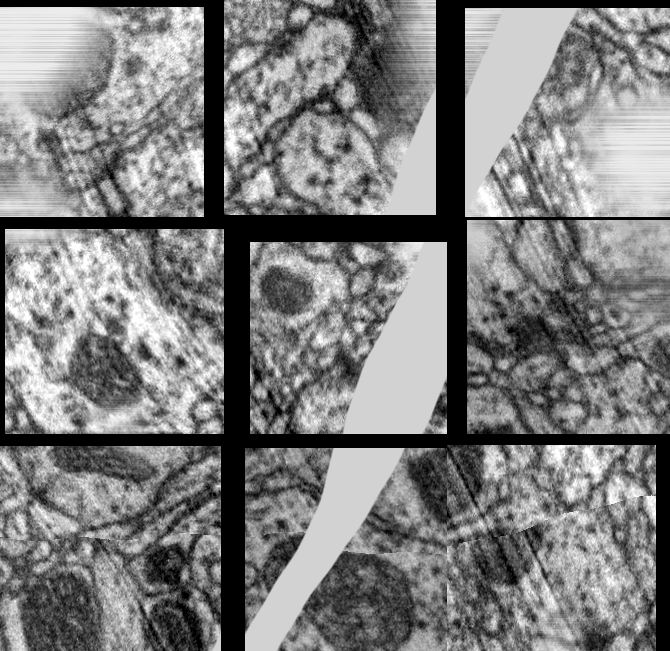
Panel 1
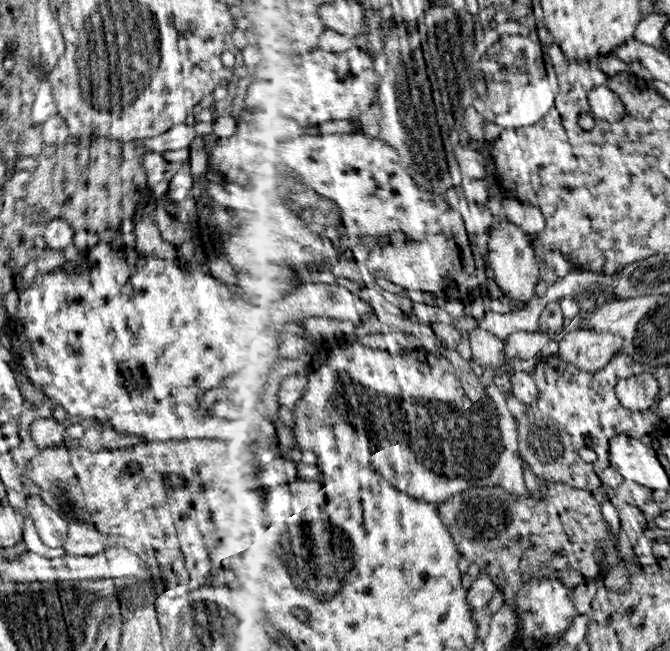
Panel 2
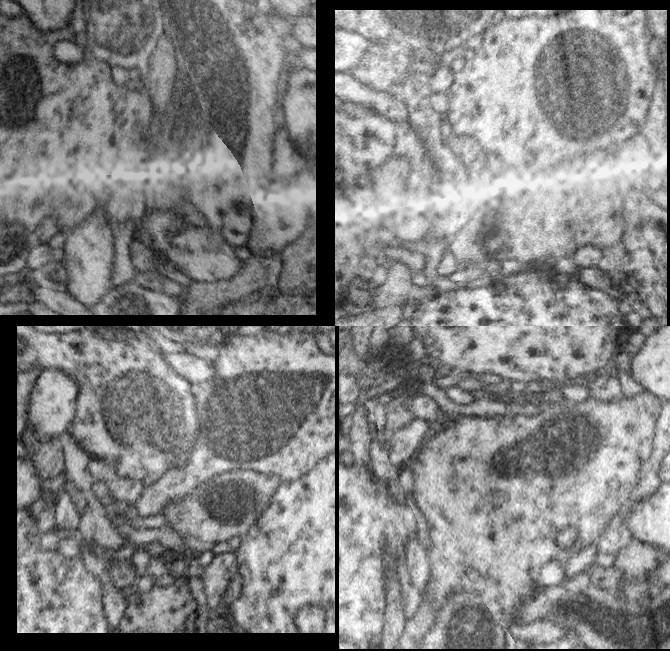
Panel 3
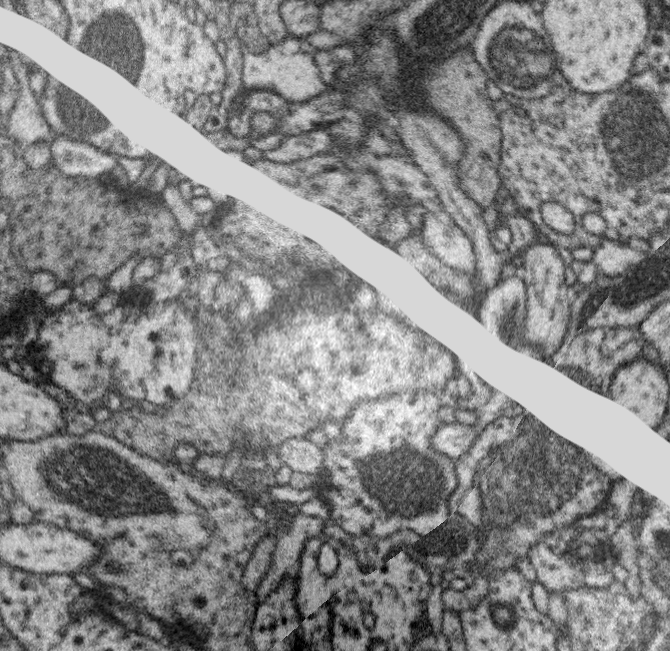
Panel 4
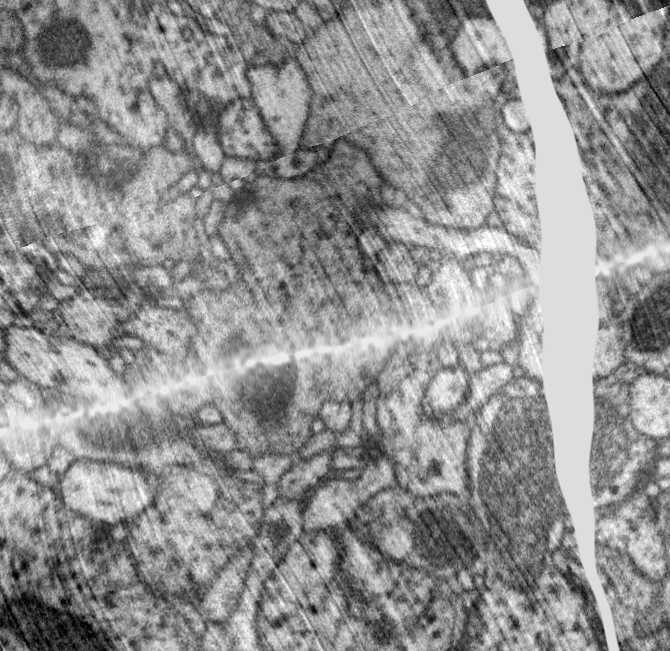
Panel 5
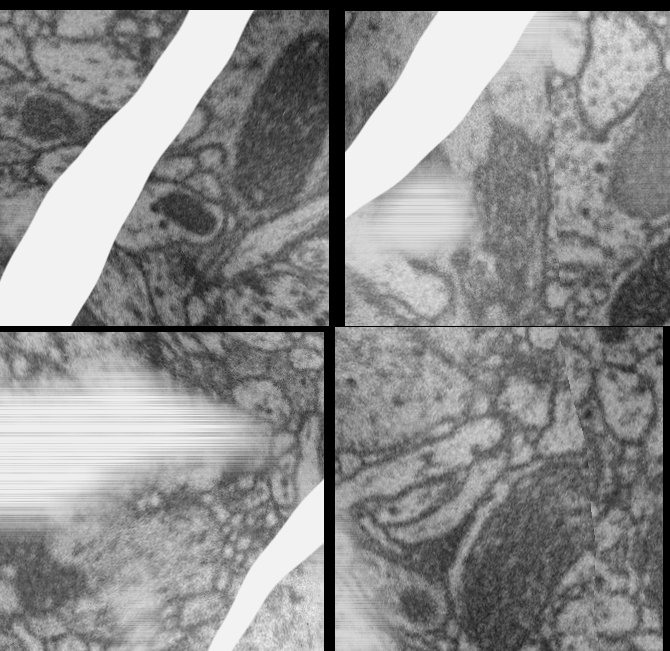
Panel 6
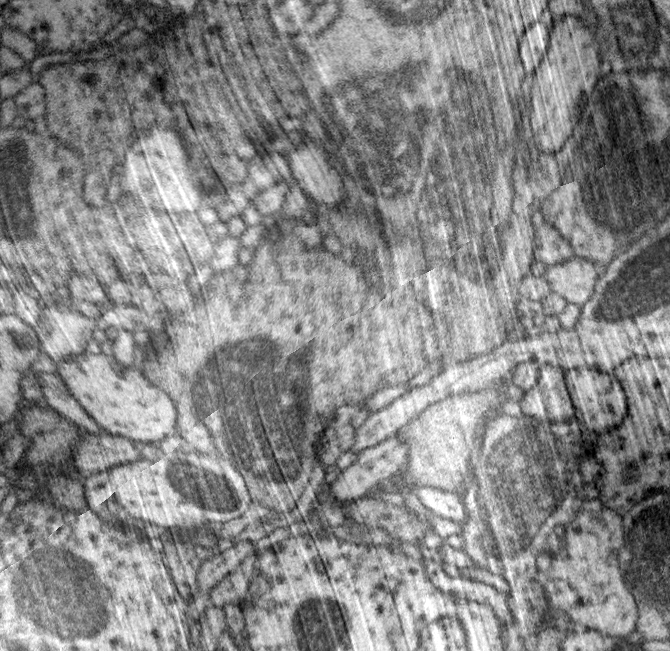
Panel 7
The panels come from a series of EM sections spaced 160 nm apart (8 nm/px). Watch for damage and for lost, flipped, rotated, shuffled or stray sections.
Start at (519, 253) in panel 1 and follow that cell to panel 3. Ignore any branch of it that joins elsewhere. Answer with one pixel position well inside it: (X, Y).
(87, 258)

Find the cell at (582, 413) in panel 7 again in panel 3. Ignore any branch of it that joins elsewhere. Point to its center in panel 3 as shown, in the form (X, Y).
(51, 404)

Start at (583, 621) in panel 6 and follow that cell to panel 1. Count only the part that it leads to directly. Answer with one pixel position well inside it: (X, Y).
(440, 471)

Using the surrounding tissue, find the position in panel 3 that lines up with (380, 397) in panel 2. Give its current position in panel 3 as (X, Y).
(297, 374)

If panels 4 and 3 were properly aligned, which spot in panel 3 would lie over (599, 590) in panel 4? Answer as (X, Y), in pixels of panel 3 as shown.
(71, 553)

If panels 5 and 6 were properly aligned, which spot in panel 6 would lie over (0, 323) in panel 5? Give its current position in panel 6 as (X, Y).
(4, 21)

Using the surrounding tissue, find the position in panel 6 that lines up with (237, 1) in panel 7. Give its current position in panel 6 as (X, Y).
(251, 345)

